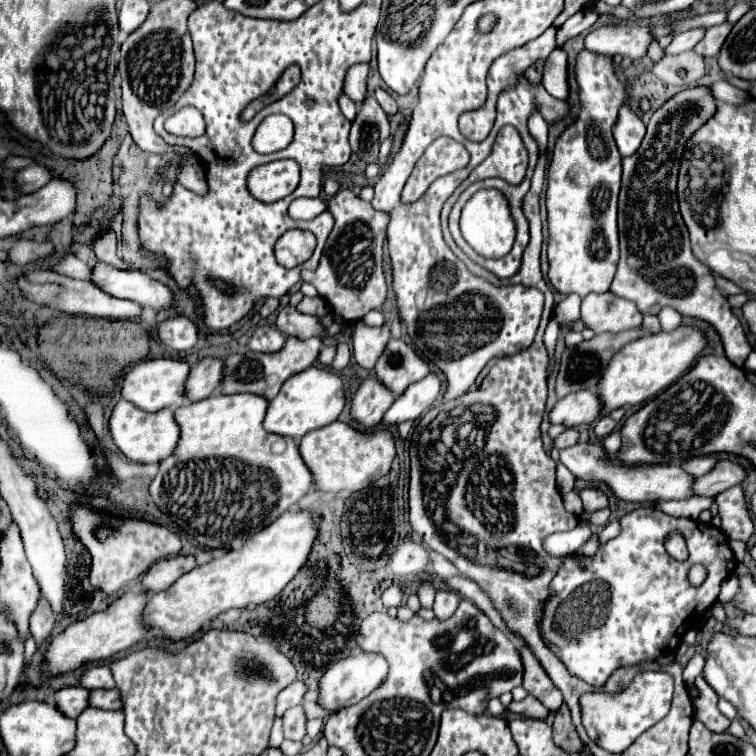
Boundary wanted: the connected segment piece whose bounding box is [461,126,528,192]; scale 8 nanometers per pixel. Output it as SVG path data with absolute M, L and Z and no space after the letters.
M505 126L493 144L493 152L467 176L467 180L461 184L461 192L473 182L485 178L497 177L511 184L519 184L527 166L528 153L519 132L515 132L511 126Z

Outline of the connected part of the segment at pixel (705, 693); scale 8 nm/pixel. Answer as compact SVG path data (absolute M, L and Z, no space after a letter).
M697 676L695 686L701 690L701 698L693 702L695 718L699 718L713 732L723 732L725 728L729 728L731 722L717 710L717 698L719 696L707 686L703 676Z

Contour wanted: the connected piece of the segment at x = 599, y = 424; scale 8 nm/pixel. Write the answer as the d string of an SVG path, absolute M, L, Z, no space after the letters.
M601 416L601 418L595 422L593 432L595 432L597 438L605 438L605 436L609 436L615 428L617 428L617 422L615 422L613 418L609 418L609 416Z

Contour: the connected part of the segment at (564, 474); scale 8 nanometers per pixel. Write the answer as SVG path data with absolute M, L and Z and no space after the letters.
M561 462L557 464L557 488L559 488L559 492L561 494L567 494L567 492L571 492L573 488L575 488L575 476L571 474L571 470L567 470Z

